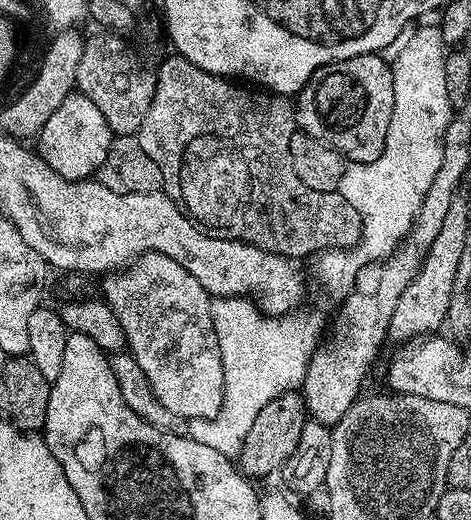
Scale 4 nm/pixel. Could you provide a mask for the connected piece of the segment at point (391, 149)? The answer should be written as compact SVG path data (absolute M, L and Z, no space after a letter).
M420 25L390 65L394 77L394 113L390 117L382 157L369 163L349 162L338 190L339 195L358 209L364 232L355 247L321 251L314 259L316 275L332 295L343 297L352 290L357 273L369 262L366 243L371 241L372 235L388 239L384 243L385 252L392 253L412 230L412 222L438 173L438 165L442 165L444 134L454 114L446 91L446 59L446 44L439 26Z

